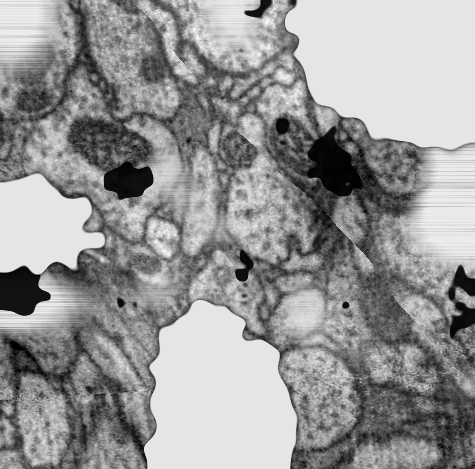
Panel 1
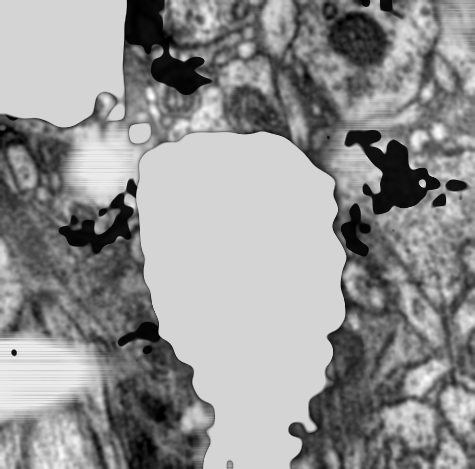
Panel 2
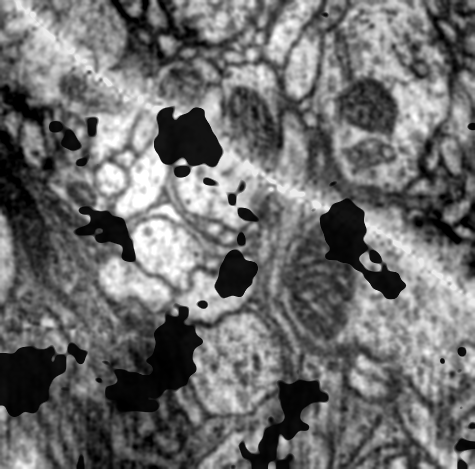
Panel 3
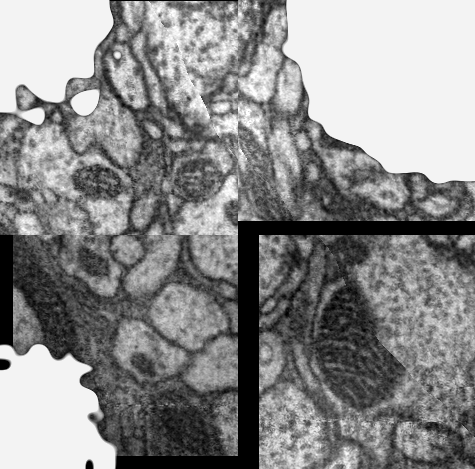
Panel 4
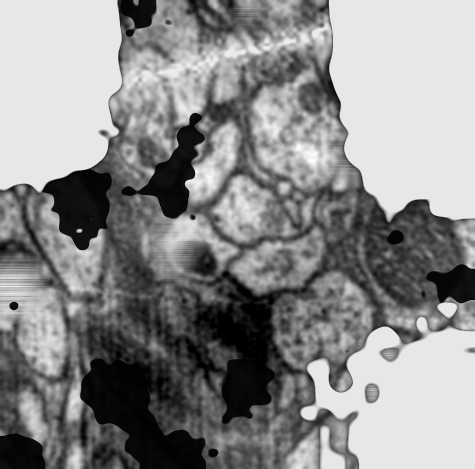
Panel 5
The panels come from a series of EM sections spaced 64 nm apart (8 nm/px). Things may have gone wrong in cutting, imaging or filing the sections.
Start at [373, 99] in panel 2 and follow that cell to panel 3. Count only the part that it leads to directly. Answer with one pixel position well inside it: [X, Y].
[380, 123]

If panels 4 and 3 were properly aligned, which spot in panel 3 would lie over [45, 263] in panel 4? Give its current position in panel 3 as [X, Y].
[29, 184]

